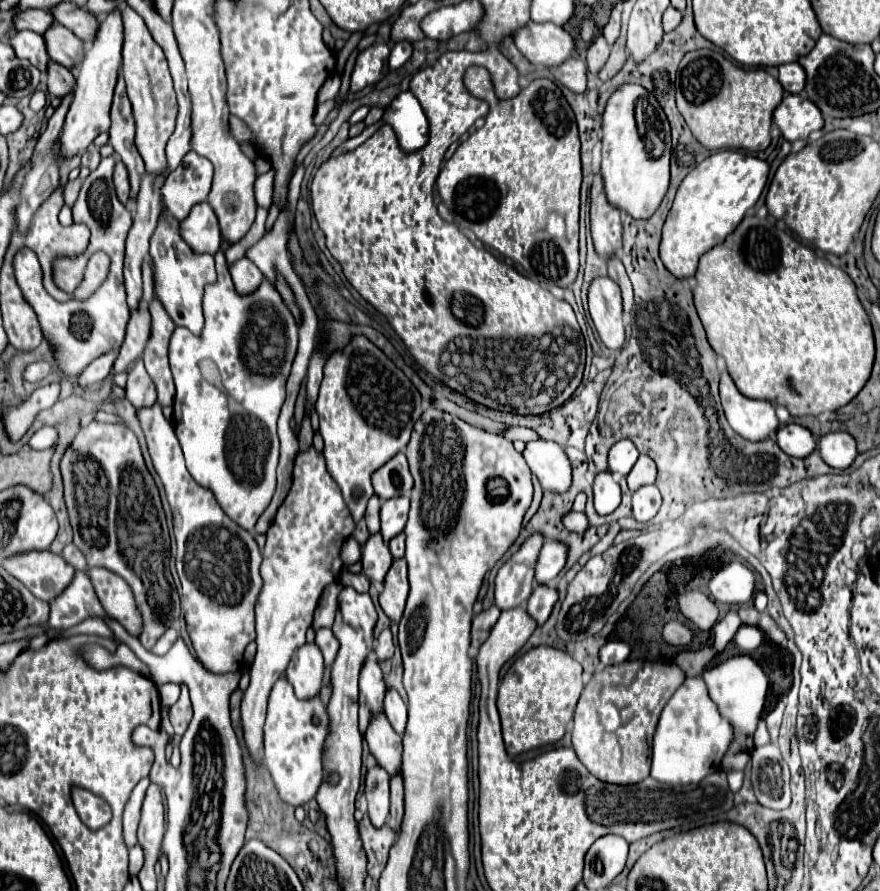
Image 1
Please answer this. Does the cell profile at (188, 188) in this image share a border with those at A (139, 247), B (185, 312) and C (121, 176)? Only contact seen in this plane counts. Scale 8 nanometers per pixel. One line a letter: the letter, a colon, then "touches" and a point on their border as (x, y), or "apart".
A: touches (161, 199)
B: touches (172, 215)
C: apart

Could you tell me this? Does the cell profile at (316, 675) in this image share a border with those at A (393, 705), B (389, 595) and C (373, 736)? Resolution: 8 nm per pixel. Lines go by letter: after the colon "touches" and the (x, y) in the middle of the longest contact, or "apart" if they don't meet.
A: apart
B: apart
C: apart

